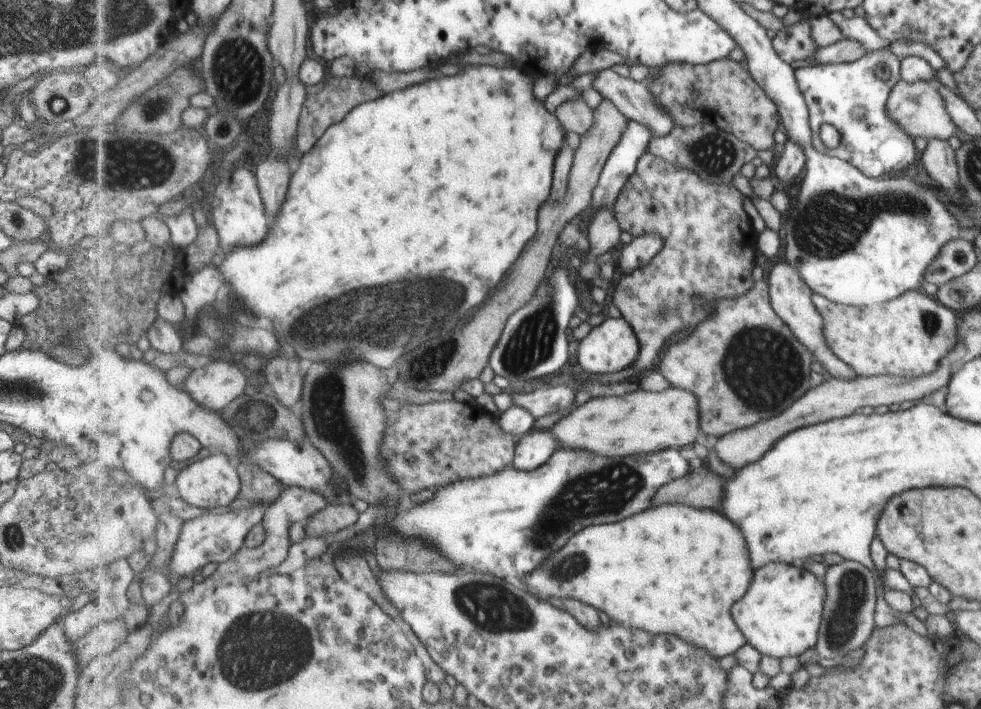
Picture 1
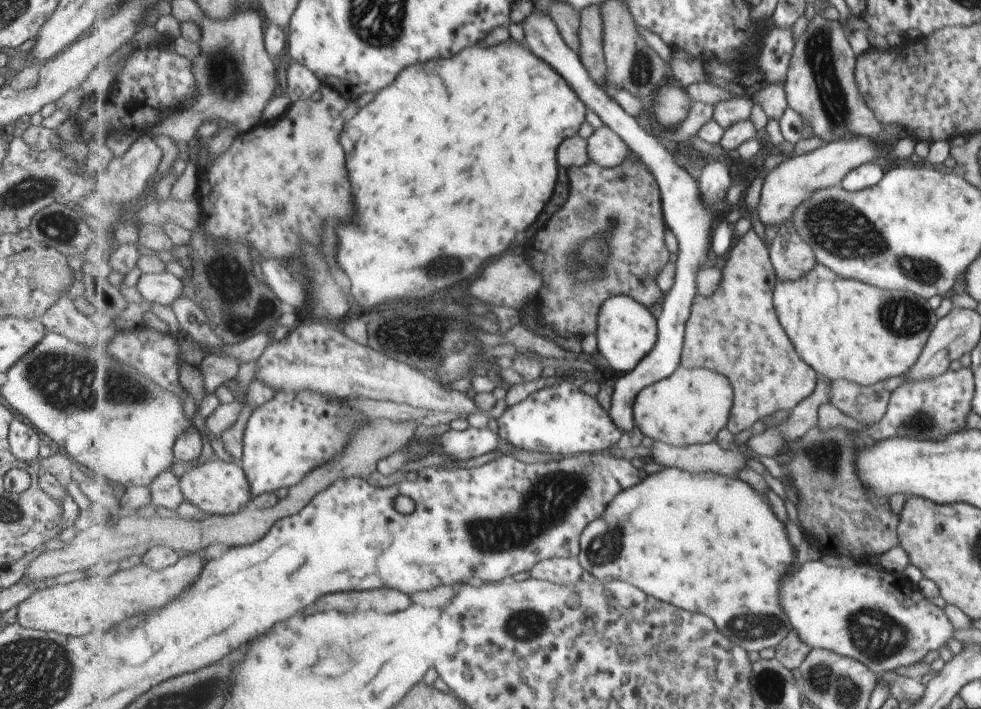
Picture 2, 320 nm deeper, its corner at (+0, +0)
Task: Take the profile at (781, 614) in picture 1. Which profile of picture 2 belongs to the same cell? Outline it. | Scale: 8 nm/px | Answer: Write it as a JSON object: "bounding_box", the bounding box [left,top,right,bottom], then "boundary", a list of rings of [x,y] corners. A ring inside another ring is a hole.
{"bounding_box":[780,560,951,674],"boundary":[[[820,560],[804,562],[792,570],[795,570],[795,572],[793,574],[787,574],[787,580],[783,580],[783,596],[780,596],[780,608],[783,608],[788,616],[793,632],[797,633],[797,636],[811,649],[825,649],[843,656],[849,656],[849,658],[854,658],[857,662],[864,664],[872,673],[882,674],[888,670],[893,671],[895,668],[903,668],[903,666],[909,666],[909,664],[919,662],[929,650],[937,650],[939,646],[945,645],[947,640],[949,640],[949,636],[951,636],[951,624],[946,614],[943,614],[943,610],[937,608],[937,606],[933,606],[925,598],[925,595],[921,593],[921,590],[915,590],[903,578],[902,574],[897,576],[895,572],[889,572],[880,565],[871,567],[855,562],[849,568],[841,568],[841,566],[827,566]]]}

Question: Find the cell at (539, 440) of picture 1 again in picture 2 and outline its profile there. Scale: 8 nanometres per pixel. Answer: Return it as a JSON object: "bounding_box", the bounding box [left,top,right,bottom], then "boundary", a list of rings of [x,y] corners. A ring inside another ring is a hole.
{"bounding_box":[497,381,626,457],"boundary":[[[567,381],[536,390],[506,409],[497,423],[498,435],[503,443],[515,449],[562,454],[564,457],[607,450],[623,444],[626,438],[610,412],[595,397],[585,394],[579,386]]]}

